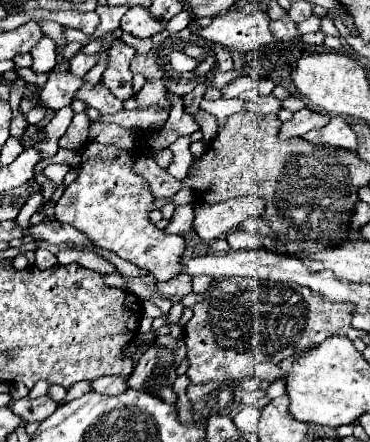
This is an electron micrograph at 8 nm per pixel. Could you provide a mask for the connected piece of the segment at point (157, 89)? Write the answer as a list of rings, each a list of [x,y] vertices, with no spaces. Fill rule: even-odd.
[[[147,81],[145,87],[137,93],[137,103],[141,105],[141,109],[149,105],[171,105],[167,101],[167,89],[161,81]]]

